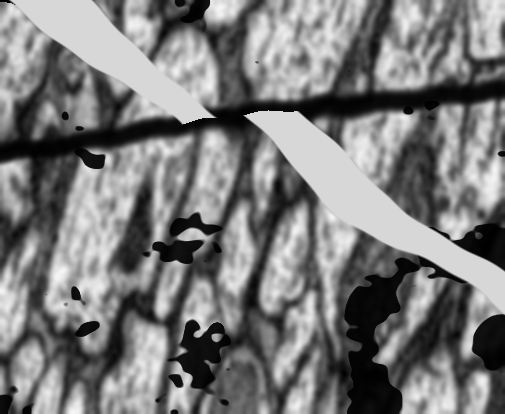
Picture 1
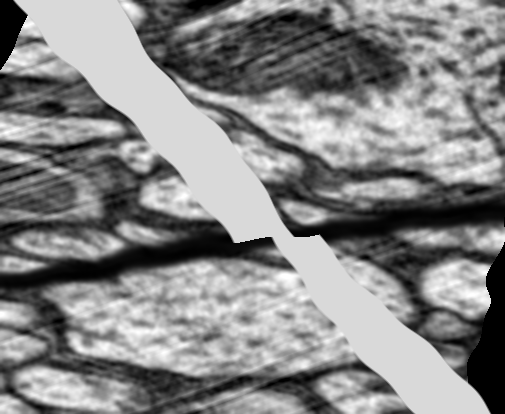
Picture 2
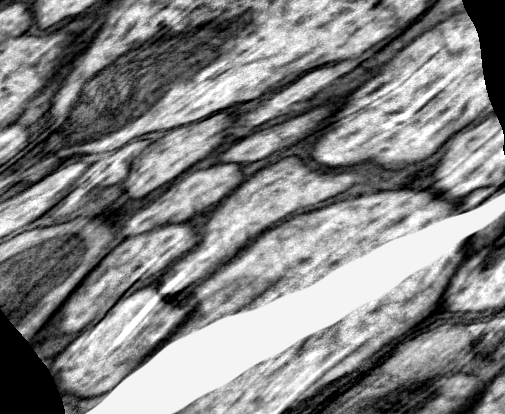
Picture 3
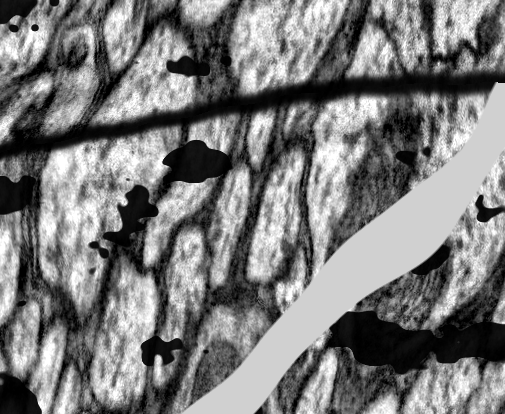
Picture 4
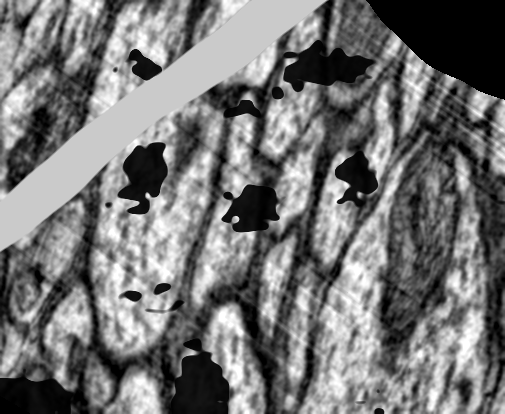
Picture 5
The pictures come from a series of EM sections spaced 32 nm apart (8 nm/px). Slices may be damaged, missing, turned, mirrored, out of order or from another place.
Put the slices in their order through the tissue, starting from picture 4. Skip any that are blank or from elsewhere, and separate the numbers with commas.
4, 2, 3, 5, 1

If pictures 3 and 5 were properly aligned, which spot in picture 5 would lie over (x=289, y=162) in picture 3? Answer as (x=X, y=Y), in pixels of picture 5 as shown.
(x=242, y=277)

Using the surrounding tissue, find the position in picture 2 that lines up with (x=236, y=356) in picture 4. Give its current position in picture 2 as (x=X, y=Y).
(x=63, y=183)

